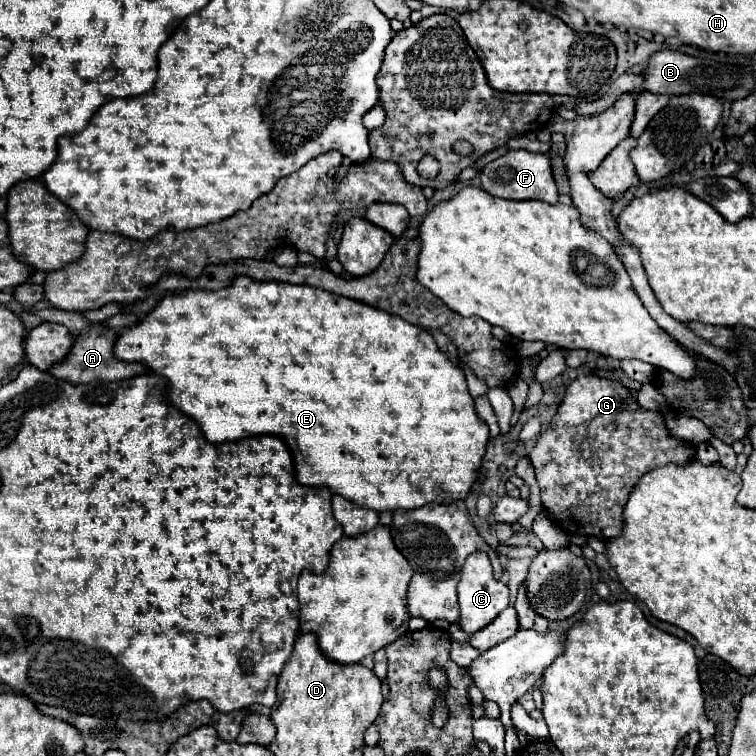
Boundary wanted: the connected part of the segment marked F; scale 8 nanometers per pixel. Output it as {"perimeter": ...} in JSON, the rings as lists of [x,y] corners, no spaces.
{"perimeter":[[[509,150],[505,156],[489,162],[481,170],[481,184],[491,196],[507,198],[507,200],[543,200],[555,204],[559,200],[559,192],[551,172],[551,160],[547,154],[533,154],[527,150]]]}

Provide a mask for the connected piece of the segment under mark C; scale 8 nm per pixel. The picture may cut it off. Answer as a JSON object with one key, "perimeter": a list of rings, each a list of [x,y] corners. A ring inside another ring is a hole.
{"perimeter":[[[473,552],[467,556],[467,562],[461,570],[461,582],[459,582],[457,594],[459,594],[459,606],[461,606],[459,624],[469,636],[481,630],[483,626],[487,626],[501,610],[509,606],[509,588],[501,580],[493,578],[491,562],[485,552]]]}

